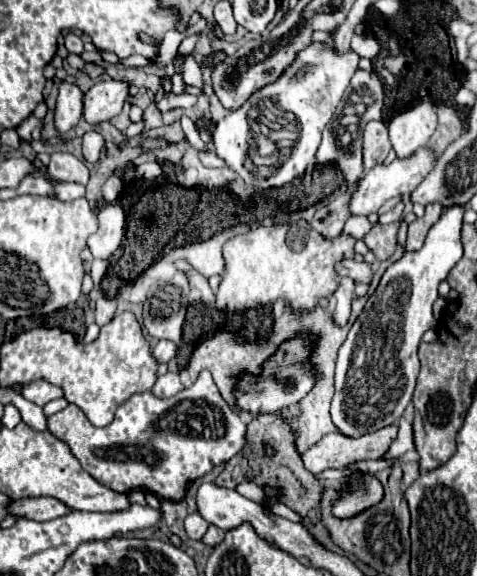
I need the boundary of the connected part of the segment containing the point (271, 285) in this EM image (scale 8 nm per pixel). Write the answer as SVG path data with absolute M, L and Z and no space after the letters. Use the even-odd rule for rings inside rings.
M303 220L295 224L255 224L247 232L233 236L223 246L223 258L225 258L225 272L221 276L221 284L217 290L217 308L235 312L235 310L247 310L257 306L273 304L277 298L283 298L293 308L311 308L321 298L329 298L335 292L335 270L333 266L341 258L353 258L355 250L355 238L349 234L339 234L337 238L323 238L321 234L307 234Z

